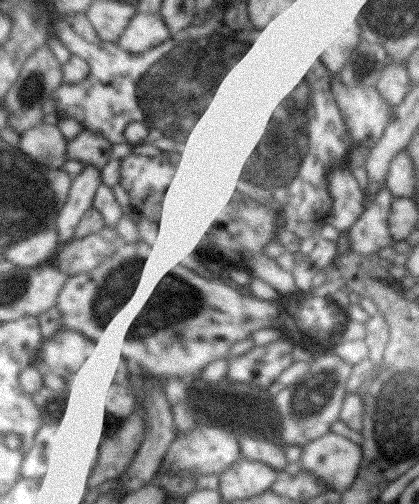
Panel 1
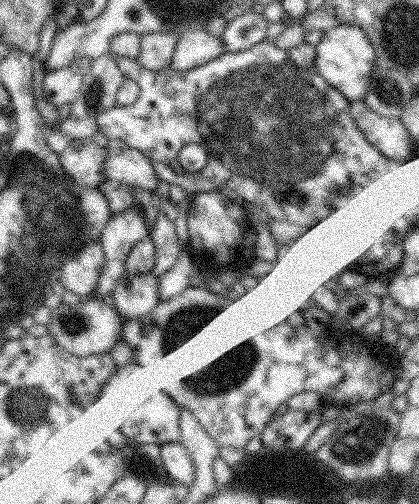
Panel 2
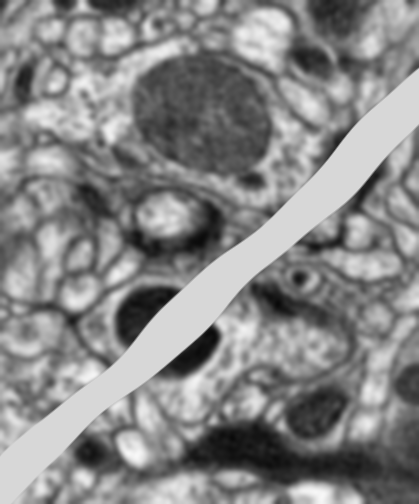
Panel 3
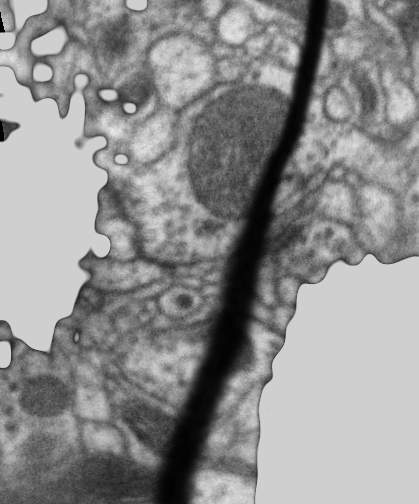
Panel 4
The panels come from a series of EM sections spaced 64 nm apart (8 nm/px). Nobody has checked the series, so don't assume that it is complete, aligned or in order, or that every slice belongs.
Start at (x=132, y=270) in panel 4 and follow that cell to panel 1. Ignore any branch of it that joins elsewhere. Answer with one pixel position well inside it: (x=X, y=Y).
(x=370, y=235)

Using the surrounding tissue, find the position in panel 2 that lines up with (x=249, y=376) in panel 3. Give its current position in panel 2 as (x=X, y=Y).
(x=291, y=402)

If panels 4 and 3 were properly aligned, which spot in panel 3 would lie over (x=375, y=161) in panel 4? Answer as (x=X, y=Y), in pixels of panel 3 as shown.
(x=4, y=129)

